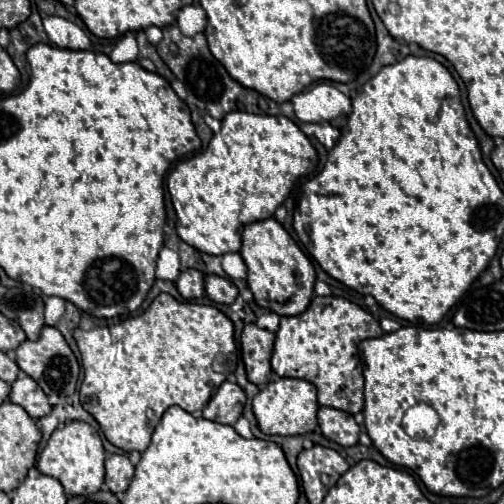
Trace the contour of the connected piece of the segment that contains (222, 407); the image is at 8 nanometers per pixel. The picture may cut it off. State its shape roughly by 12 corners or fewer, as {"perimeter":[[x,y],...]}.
{"perimeter":[[225,381],[203,409],[203,417],[233,425],[243,411],[245,393]]}

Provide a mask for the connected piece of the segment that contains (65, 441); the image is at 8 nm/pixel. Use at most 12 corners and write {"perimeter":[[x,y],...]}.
{"perimeter":[[71,421],[49,437],[37,469],[67,495],[105,477],[97,429]]}

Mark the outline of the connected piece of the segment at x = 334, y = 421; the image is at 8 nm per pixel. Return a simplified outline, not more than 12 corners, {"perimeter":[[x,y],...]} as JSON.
{"perimeter":[[319,407],[323,435],[343,447],[359,439],[357,421],[345,411]]}

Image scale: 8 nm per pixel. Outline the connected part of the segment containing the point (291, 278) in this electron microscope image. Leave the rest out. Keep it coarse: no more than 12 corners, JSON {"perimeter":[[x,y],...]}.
{"perimeter":[[273,219],[243,229],[259,307],[303,313],[315,269]]}

